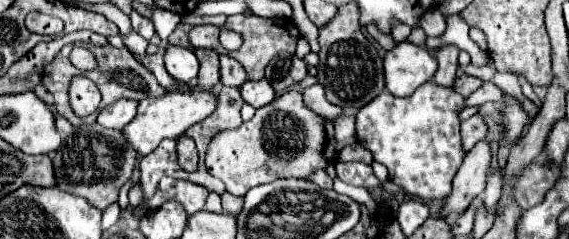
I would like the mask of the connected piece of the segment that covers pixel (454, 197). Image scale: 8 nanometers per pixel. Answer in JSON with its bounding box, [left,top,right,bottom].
[441,139,491,219]

